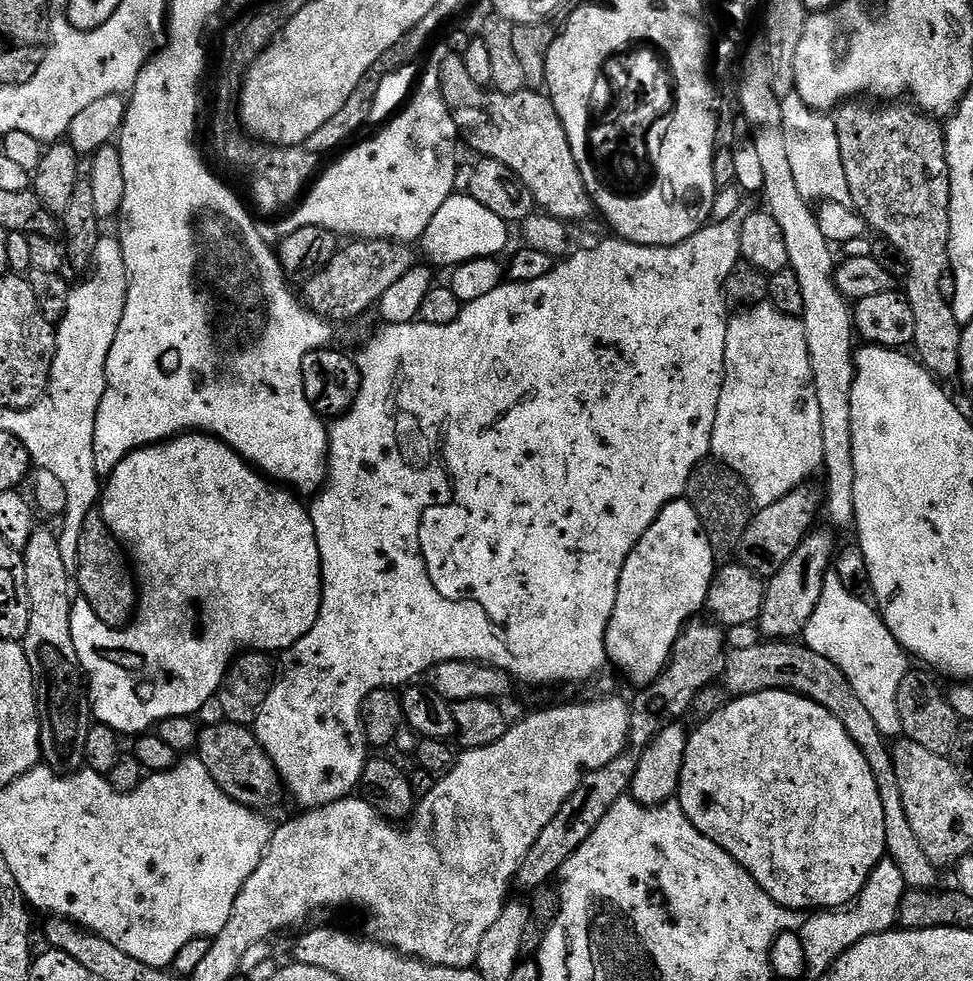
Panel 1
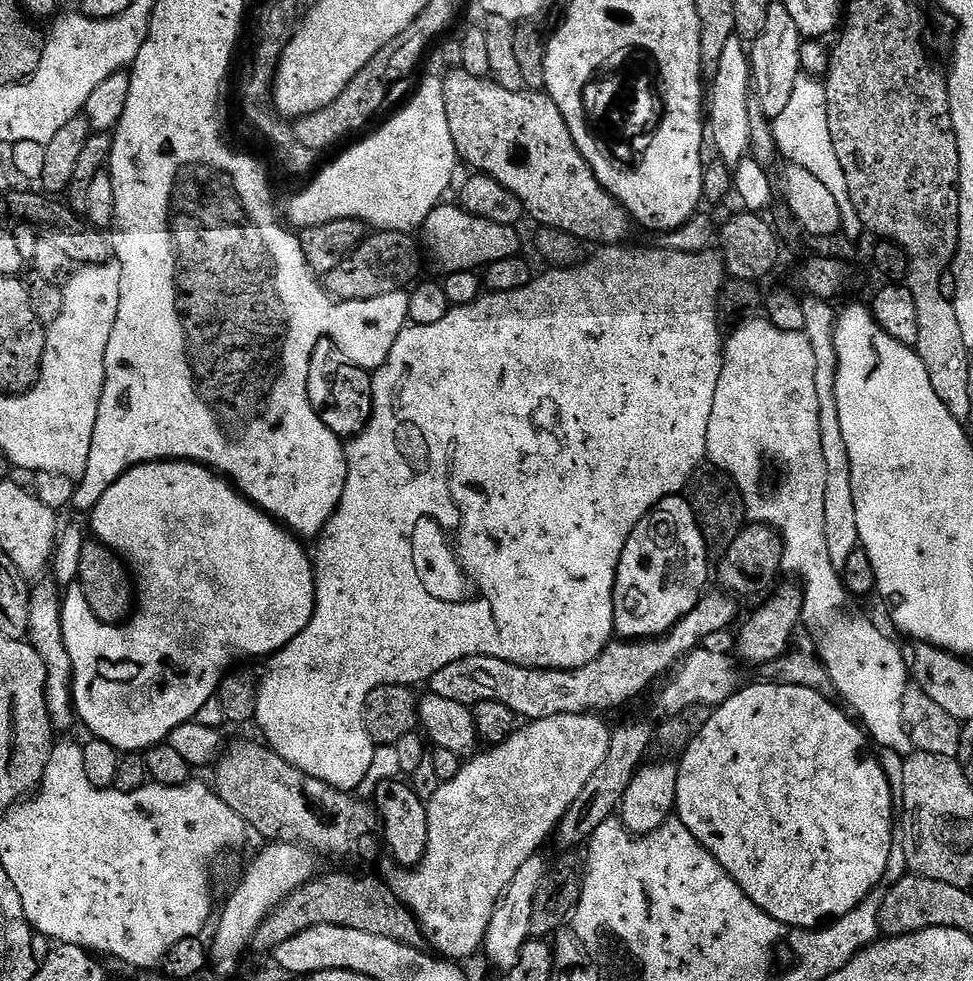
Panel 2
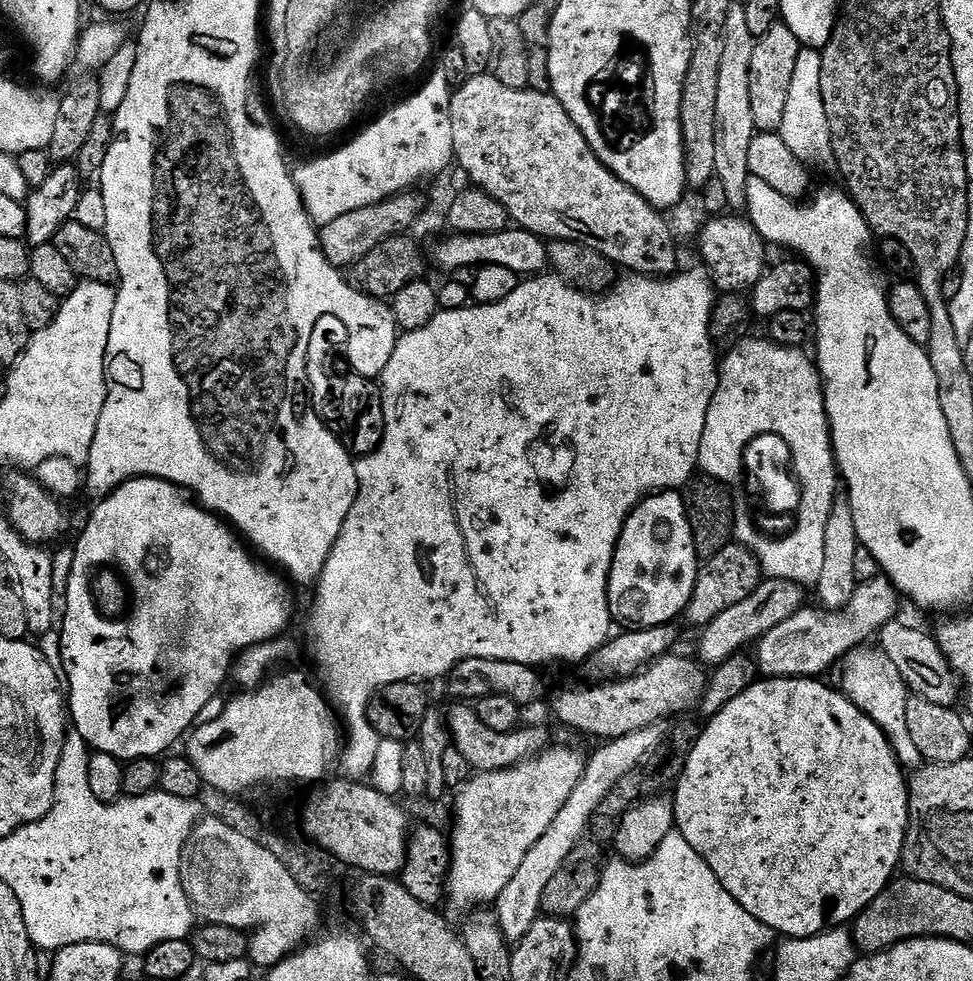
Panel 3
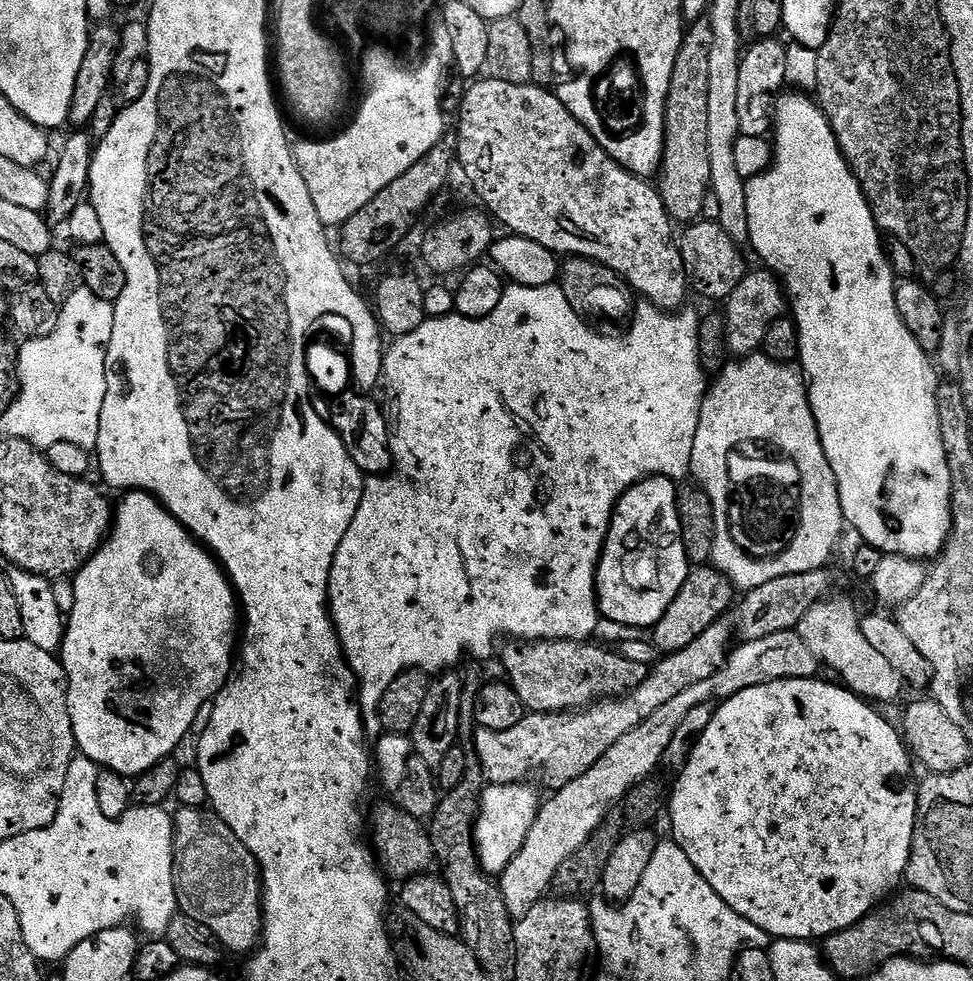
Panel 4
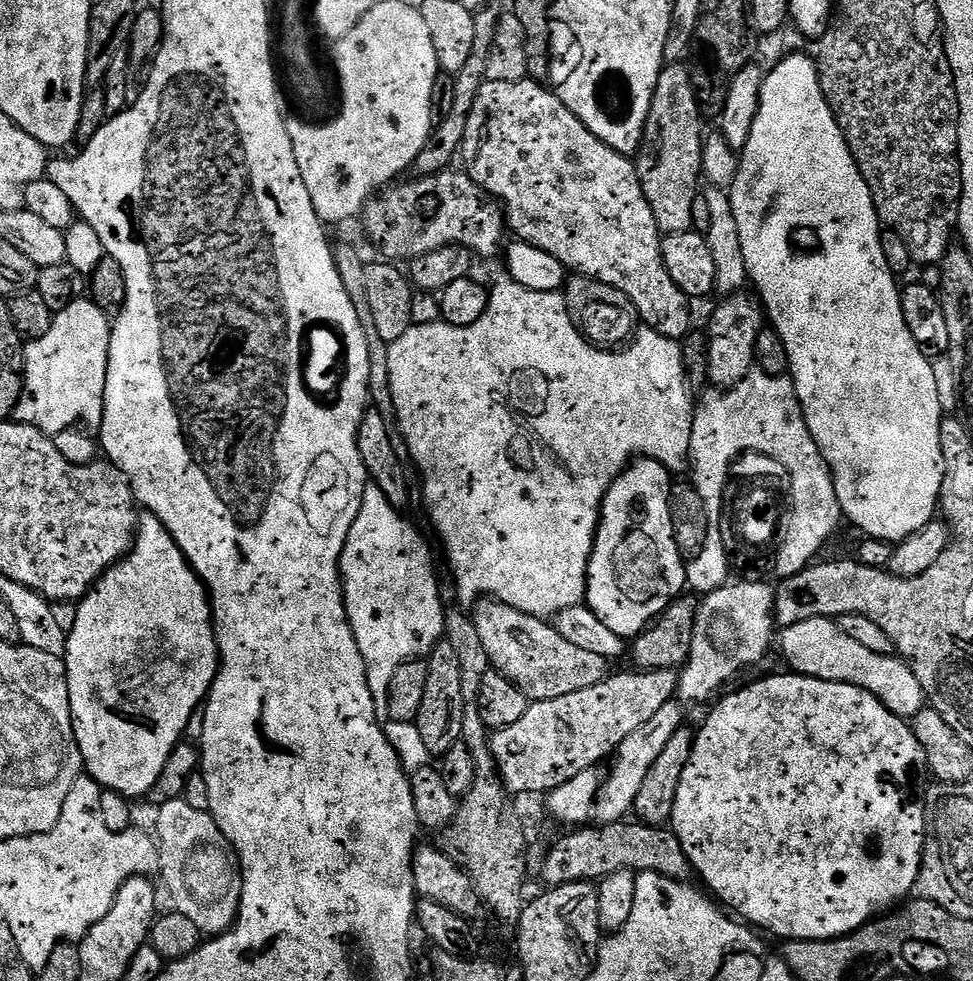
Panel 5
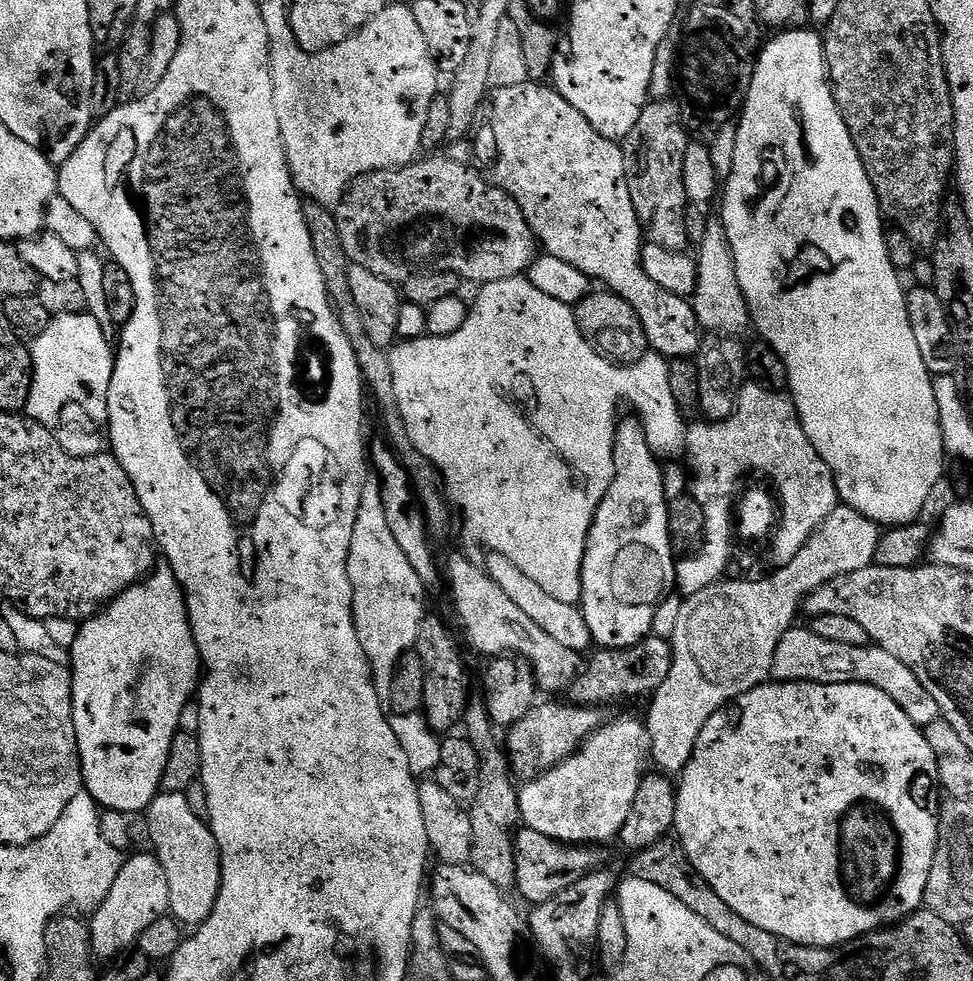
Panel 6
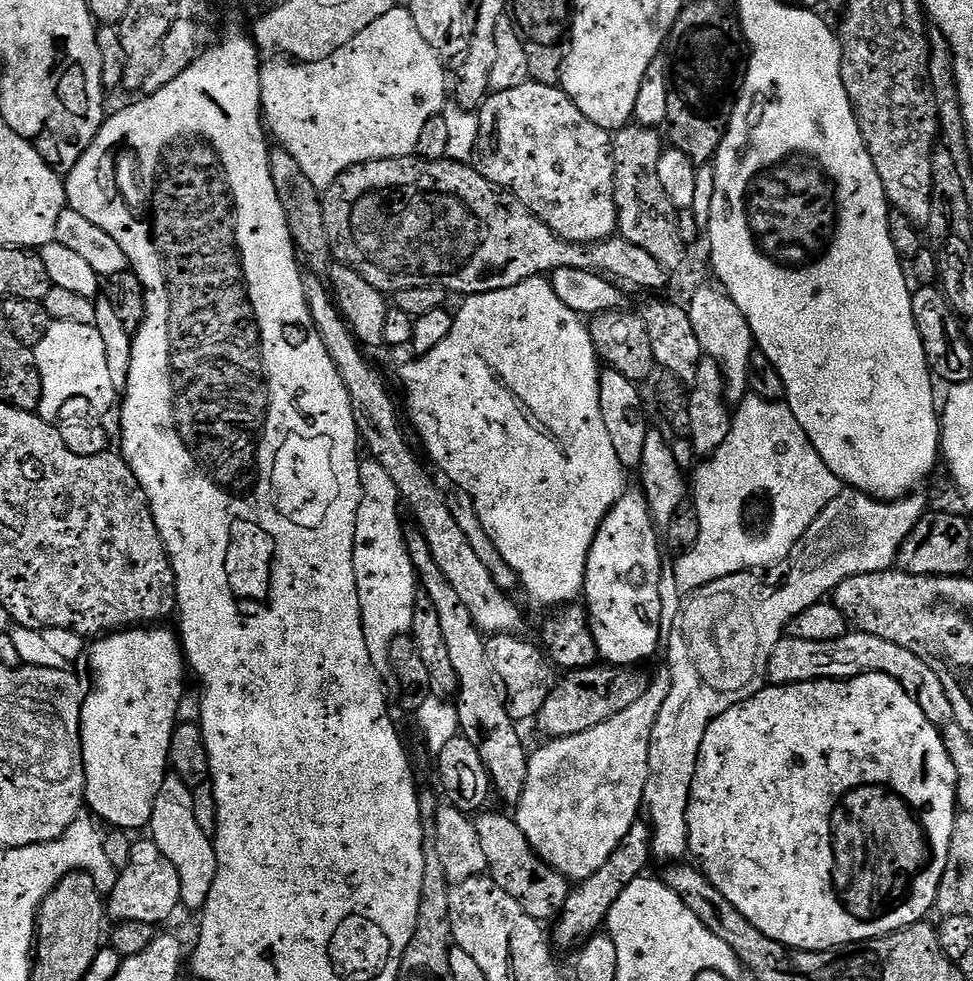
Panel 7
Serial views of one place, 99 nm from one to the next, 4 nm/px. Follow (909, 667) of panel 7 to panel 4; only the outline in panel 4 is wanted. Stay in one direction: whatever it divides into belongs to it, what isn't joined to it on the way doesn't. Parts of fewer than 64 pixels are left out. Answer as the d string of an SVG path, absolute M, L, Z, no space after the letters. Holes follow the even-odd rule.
M835 596L810 606L810 610L806 610L806 618L798 622L795 632L825 669L833 668L841 676L843 687L869 702L898 699L900 691L906 688L904 679L896 673L894 666L890 666L890 662L886 662L886 658L882 658L882 654L878 654L878 650L874 650L874 646L870 646L870 642L866 642L860 629L861 613L856 612L846 597Z

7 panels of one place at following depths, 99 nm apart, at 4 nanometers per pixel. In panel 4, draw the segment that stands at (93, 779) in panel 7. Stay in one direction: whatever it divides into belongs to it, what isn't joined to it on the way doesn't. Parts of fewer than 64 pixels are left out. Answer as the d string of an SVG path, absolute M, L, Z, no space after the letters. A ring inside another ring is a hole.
M128 490L114 508L112 527L98 551L75 573L74 610L67 613L62 645L62 663L68 679L68 709L77 749L91 763L101 769L117 772L120 776L135 778L160 760L167 760L184 740L184 735L196 724L196 719L205 711L209 702L228 683L234 672L234 653L238 648L238 597L232 583L224 575L219 560L188 531L178 518L174 518L163 504L148 492Z

